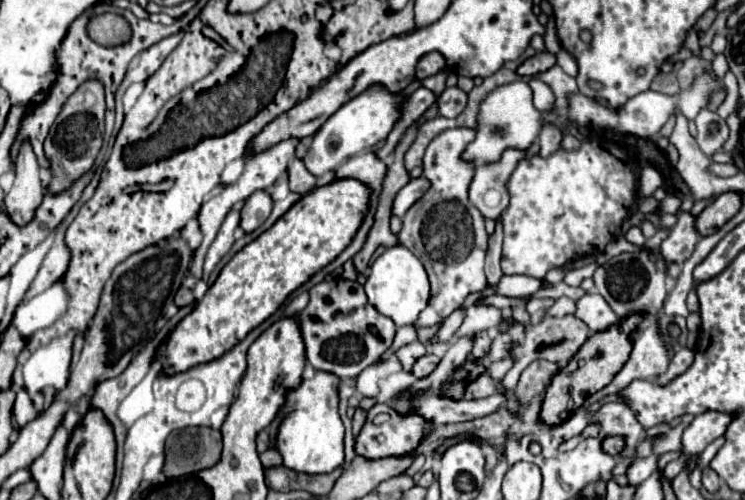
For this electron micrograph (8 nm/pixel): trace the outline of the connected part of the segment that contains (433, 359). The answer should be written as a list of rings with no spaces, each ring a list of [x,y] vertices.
[[[424,355],[424,357],[420,357],[420,359],[414,363],[414,367],[412,367],[412,375],[414,375],[416,379],[428,377],[428,375],[436,369],[438,361],[440,361],[440,357],[436,357],[436,355]]]

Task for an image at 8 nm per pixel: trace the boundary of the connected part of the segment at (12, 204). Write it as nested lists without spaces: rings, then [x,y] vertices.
[[[24,143],[14,163],[14,185],[4,199],[4,211],[18,227],[28,225],[34,217],[34,211],[42,203],[44,189],[38,177],[38,169],[40,165],[36,161],[36,155],[32,153],[30,143]]]

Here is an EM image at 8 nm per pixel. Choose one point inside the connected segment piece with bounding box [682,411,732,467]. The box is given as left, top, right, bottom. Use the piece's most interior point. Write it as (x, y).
(705, 428)

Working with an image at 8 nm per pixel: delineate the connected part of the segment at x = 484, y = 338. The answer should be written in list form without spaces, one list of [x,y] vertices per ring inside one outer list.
[[[480,331],[480,333],[474,337],[472,357],[474,357],[474,359],[482,359],[482,357],[486,357],[488,351],[490,351],[490,345],[492,345],[492,341],[490,341],[488,333],[486,333],[486,331]]]

